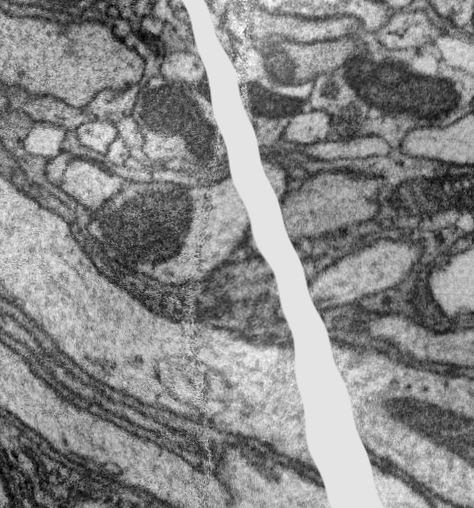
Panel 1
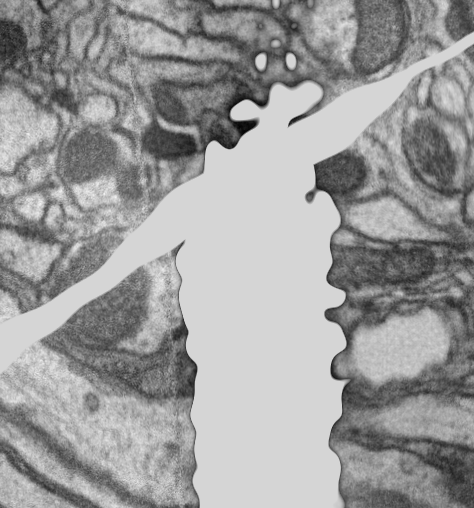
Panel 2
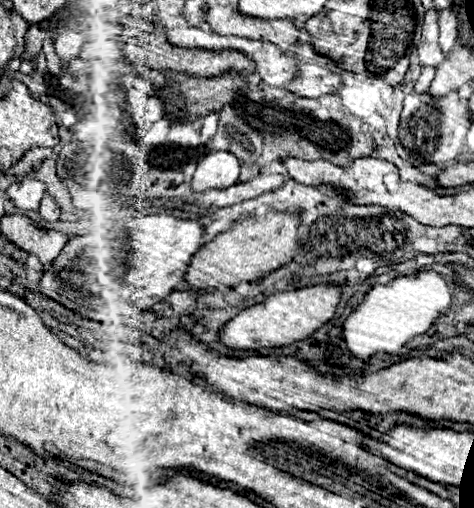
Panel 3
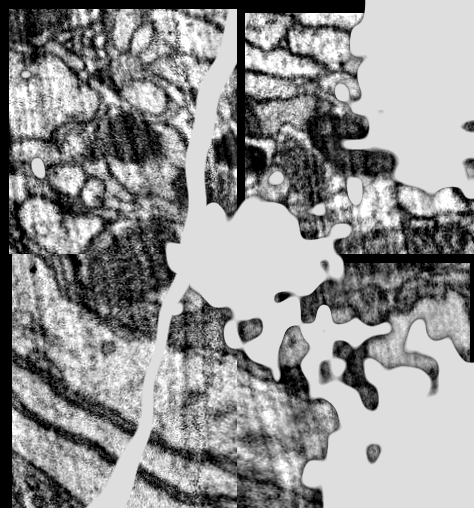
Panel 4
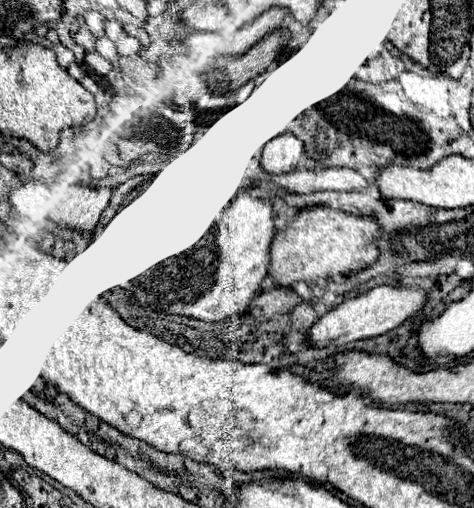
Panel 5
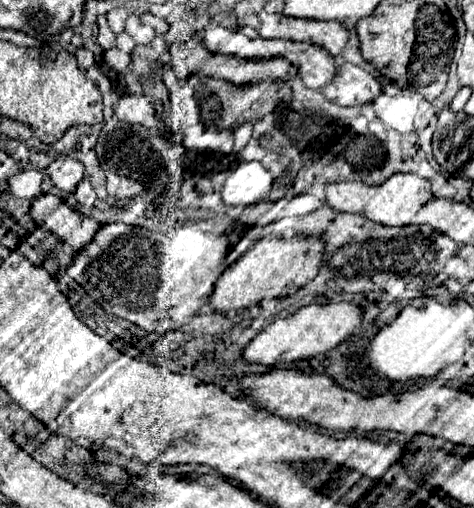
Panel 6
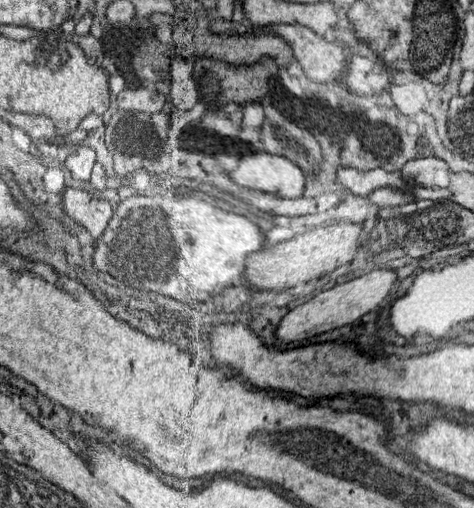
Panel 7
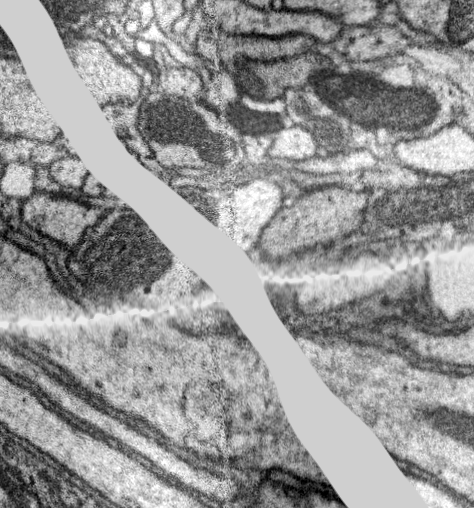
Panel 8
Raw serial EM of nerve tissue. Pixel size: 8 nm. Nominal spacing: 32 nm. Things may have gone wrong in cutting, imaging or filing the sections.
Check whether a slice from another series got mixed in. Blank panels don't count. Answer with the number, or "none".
none

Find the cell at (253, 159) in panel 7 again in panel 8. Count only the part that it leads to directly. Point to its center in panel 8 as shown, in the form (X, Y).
(294, 143)

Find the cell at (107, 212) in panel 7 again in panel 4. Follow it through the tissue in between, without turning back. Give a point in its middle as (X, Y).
(60, 230)

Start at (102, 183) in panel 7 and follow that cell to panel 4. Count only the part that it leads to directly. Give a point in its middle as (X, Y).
(92, 195)

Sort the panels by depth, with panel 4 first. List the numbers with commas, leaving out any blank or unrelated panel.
4, 2, 8, 1, 5, 6, 3, 7

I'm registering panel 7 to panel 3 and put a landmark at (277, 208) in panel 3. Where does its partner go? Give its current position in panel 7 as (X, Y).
(340, 223)

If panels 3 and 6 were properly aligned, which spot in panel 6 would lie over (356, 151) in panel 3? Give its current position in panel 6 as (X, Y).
(390, 166)

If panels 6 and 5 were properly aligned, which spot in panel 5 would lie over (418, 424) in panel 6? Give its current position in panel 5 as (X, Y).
(462, 393)

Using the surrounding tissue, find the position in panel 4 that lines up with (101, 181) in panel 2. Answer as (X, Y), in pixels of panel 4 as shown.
(151, 170)

